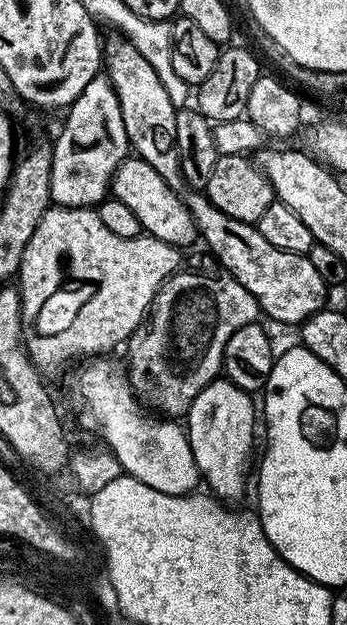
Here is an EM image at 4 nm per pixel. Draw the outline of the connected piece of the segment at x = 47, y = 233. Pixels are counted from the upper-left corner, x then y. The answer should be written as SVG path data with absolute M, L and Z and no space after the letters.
M52 205L45 216L41 216L41 224L37 224L37 232L29 239L29 248L25 248L25 260L21 260L17 285L23 294L23 317L30 321L32 318L35 324L42 323L51 295L58 291L75 292L84 284L91 289L87 298L111 290L115 302L123 302L123 298L127 298L127 286L131 286L135 318L144 318L156 292L180 269L179 254L180 247L165 244L165 240L150 236L126 238L109 232L98 209Z

